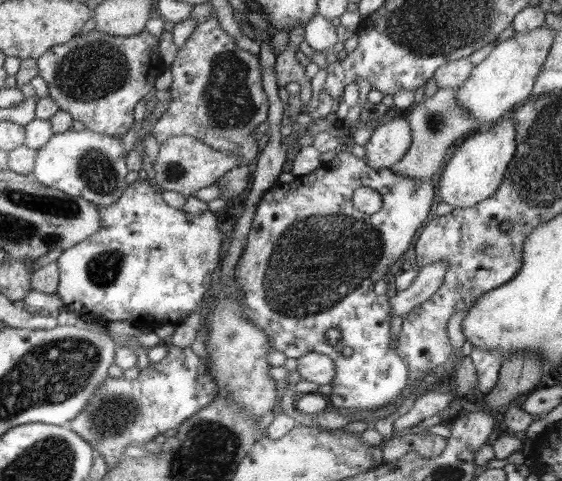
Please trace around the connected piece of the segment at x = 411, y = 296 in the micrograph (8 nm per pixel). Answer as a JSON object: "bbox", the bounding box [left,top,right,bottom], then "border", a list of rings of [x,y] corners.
{"bbox":[390,259,448,317],"border":[[[444,259],[421,266],[414,282],[406,290],[398,291],[390,297],[391,316],[404,317],[428,300],[442,286],[446,272],[448,265]]]}

